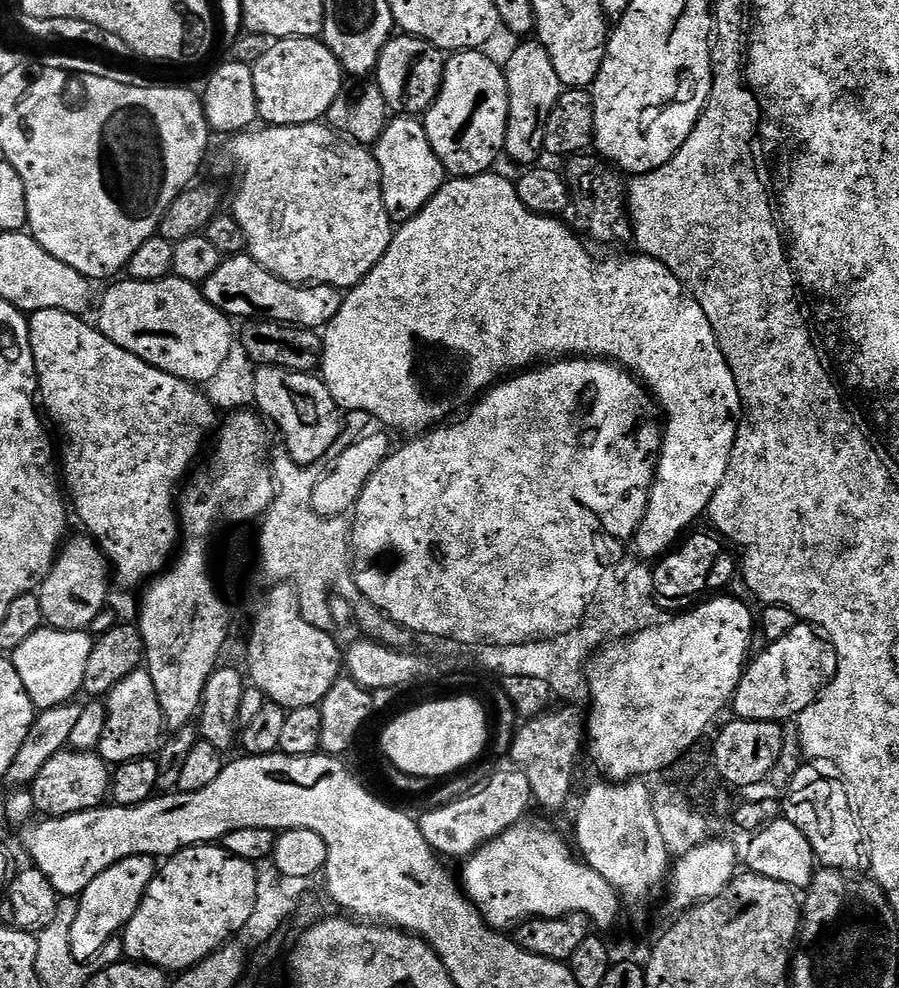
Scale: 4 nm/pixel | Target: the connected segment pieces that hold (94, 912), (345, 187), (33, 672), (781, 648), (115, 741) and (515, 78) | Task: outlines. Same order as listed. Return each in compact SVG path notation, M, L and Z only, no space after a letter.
M131 856L114 866L110 866L110 870L98 874L98 878L94 878L94 882L90 882L90 886L86 886L86 890L80 893L78 897L77 921L70 928L69 944L76 960L81 962L94 961L112 936L119 936L123 933L124 927L130 922L130 918L134 918L134 914L138 910L138 906L142 902L142 898L146 894L150 882L155 878L157 871L158 864L153 857Z
M327 123L315 124L287 124L281 128L260 126L255 130L237 132L231 137L228 144L228 160L232 168L240 172L236 176L236 197L232 200L231 215L235 217L237 226L241 228L245 240L248 242L247 255L256 260L266 270L270 270L278 278L282 278L291 284L325 284L341 290L347 290L360 284L374 266L386 254L386 250L392 241L394 221L388 215L383 204L383 186L380 177L379 162L375 155L365 145L356 143L347 135L341 134L337 129L328 127Z
M45 626L39 628L18 650L10 653L12 665L18 670L18 678L22 678L22 686L26 686L26 694L32 700L32 707L37 710L61 707L63 704L71 704L77 699L76 695L81 695L86 678L86 664L90 662L90 654L94 643L93 637L88 637L87 631L67 632L61 628Z
M800 622L785 637L769 643L744 669L744 677L735 696L731 711L741 720L762 722L795 721L820 695L824 681L822 668L827 645L812 642L817 629L807 622Z
M137 670L122 678L122 682L118 682L118 686L108 693L106 705L108 717L98 751L109 766L119 766L159 753L166 740L166 725L162 706L158 702L158 690L154 688L154 678L150 678L146 670Z
M520 42L508 56L508 64L503 65L504 77L508 83L508 137L504 152L516 164L532 166L539 156L545 155L547 123L562 91L558 70L550 62L550 54L539 42Z

